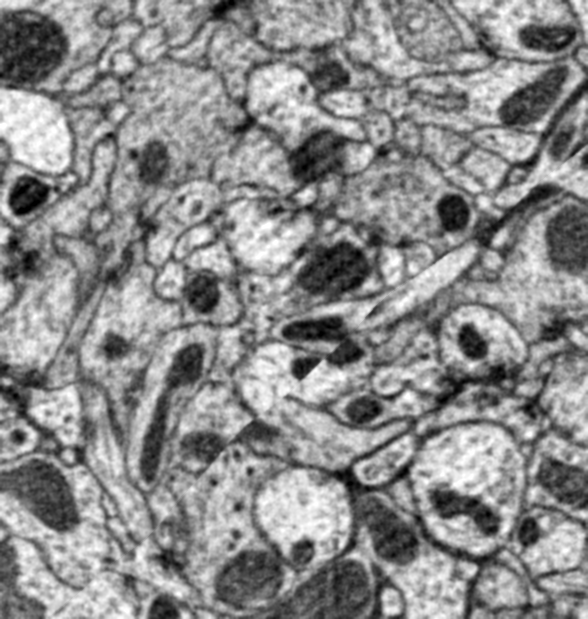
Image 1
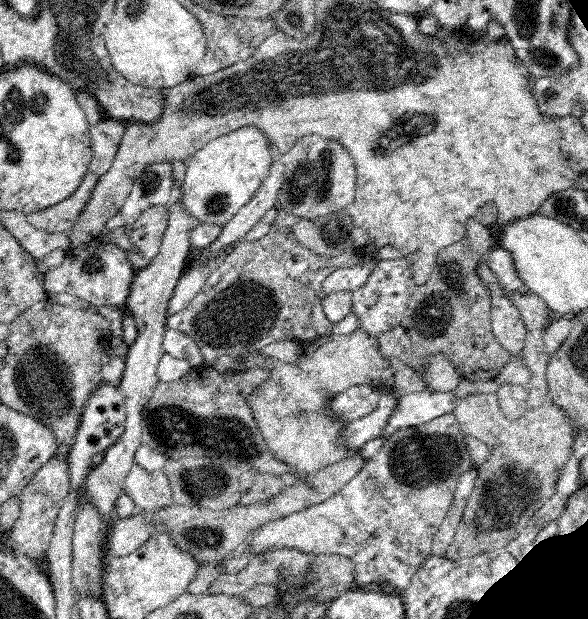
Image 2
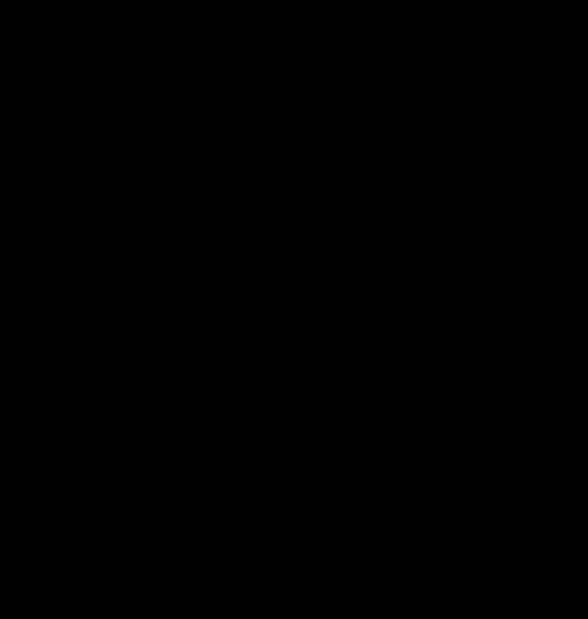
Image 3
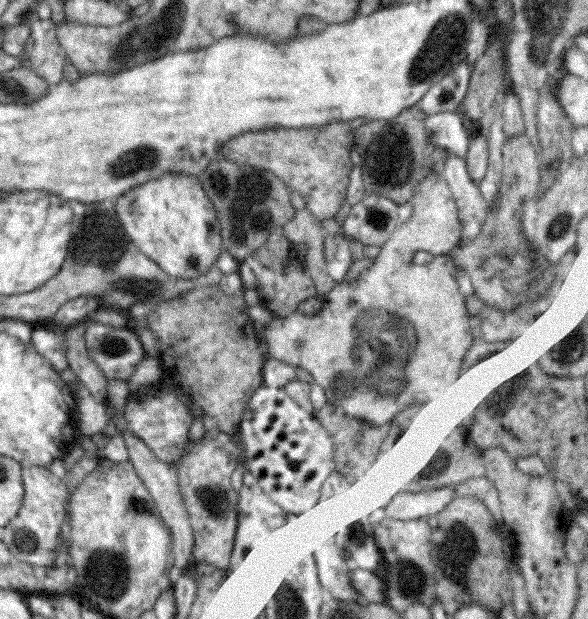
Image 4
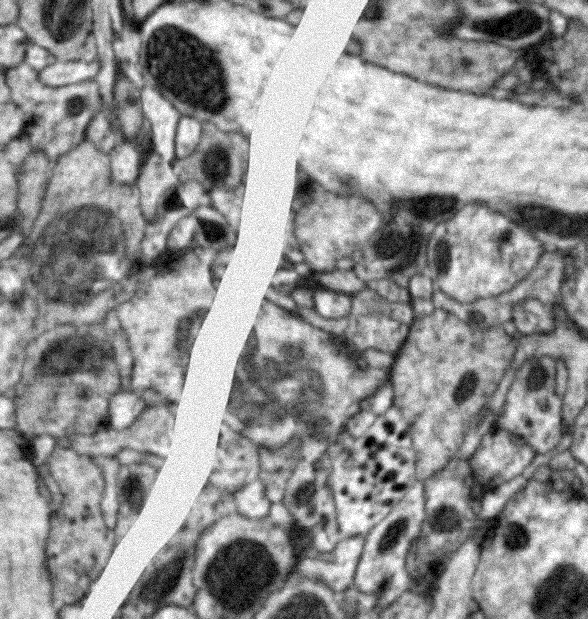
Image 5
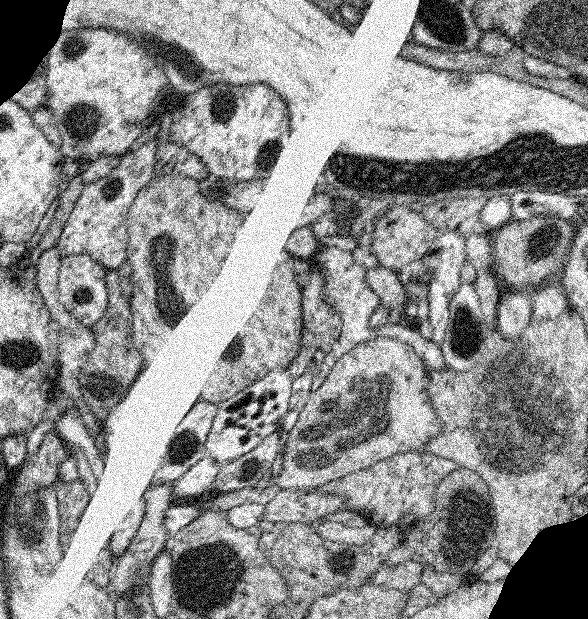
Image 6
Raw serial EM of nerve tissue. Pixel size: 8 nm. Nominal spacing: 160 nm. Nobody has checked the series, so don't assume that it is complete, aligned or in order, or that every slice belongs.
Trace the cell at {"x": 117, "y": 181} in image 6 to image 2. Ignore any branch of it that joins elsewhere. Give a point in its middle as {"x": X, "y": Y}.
{"x": 156, "y": 185}

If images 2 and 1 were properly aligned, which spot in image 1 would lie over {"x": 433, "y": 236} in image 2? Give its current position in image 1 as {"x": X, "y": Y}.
{"x": 131, "y": 236}

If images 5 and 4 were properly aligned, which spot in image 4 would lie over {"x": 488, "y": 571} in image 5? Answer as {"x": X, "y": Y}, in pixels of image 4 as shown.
{"x": 157, "y": 532}

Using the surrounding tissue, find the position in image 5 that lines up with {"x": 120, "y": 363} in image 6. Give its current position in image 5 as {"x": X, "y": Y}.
{"x": 456, "y": 477}

